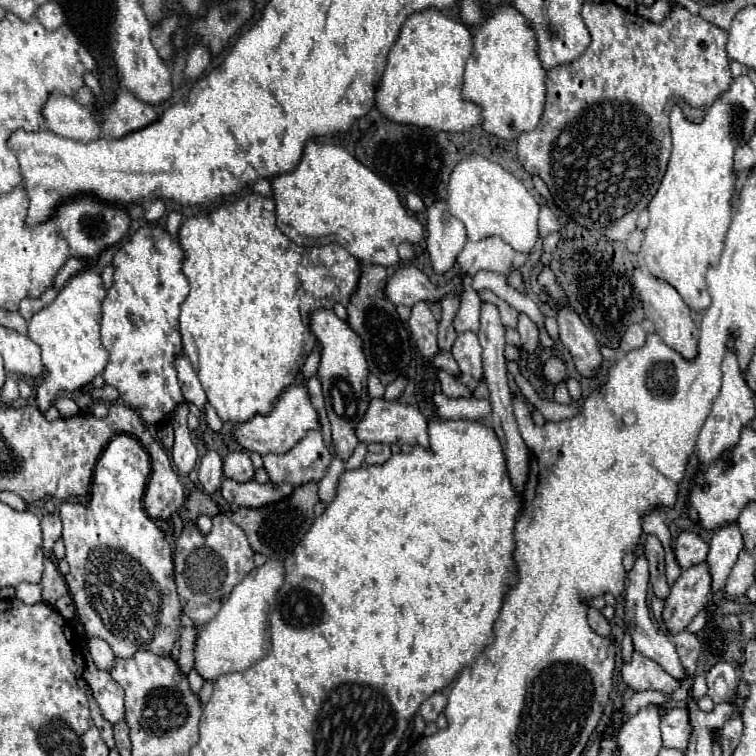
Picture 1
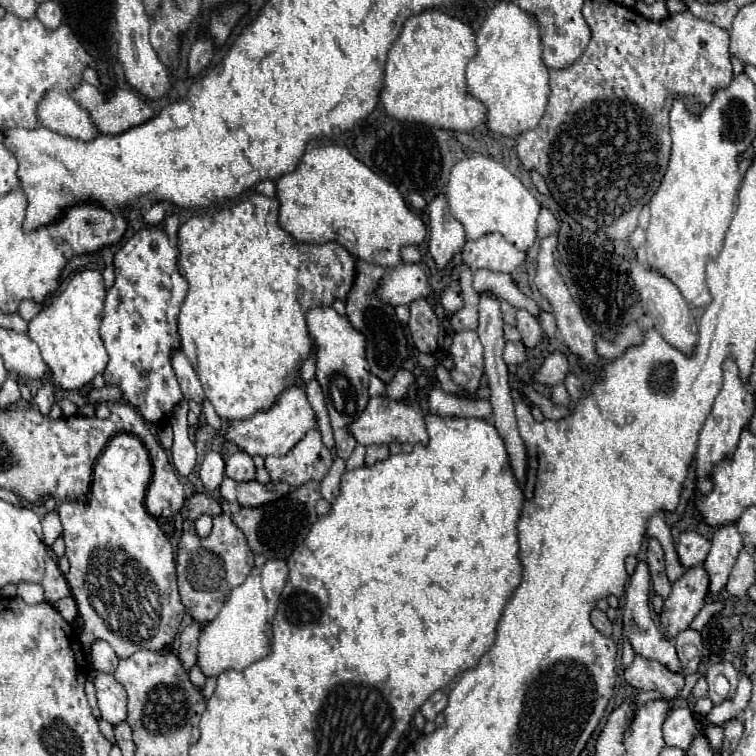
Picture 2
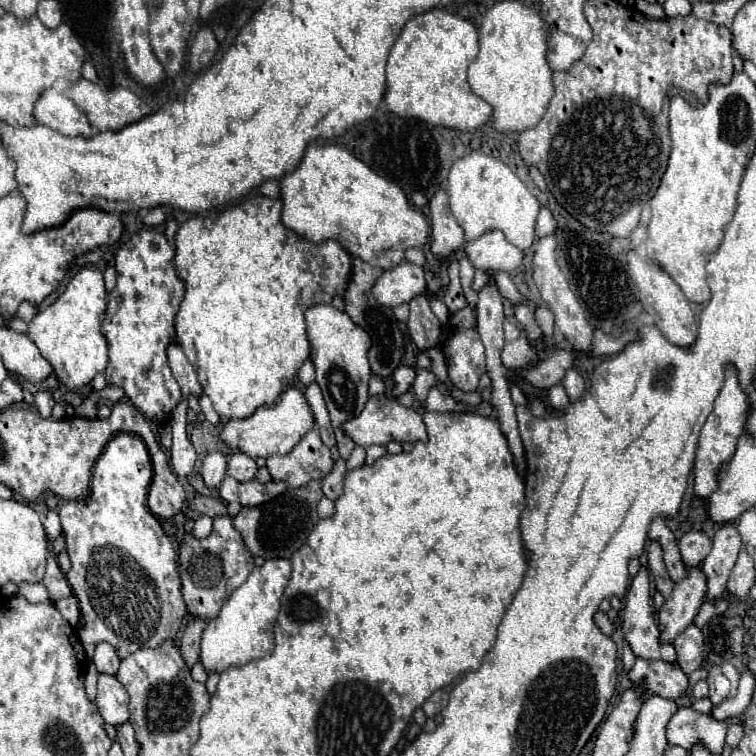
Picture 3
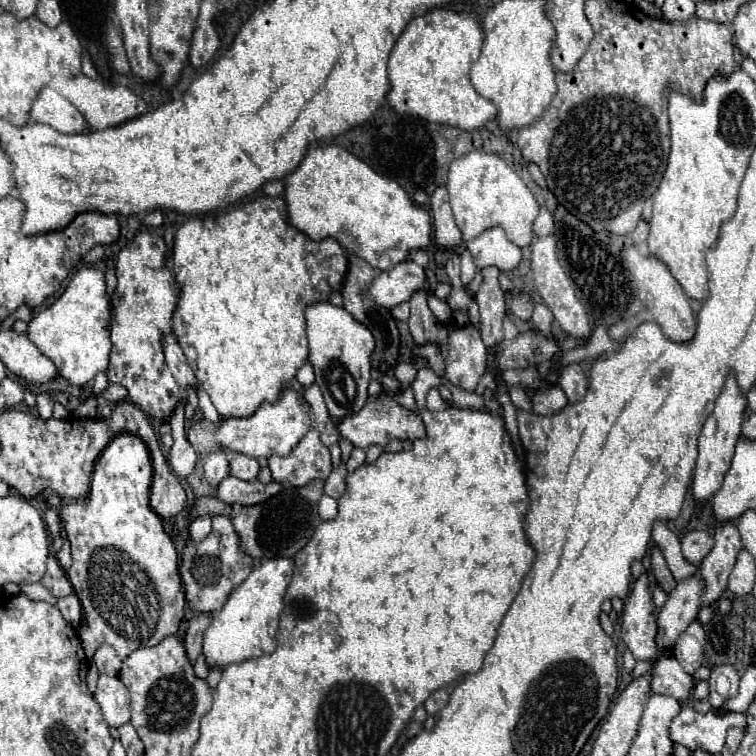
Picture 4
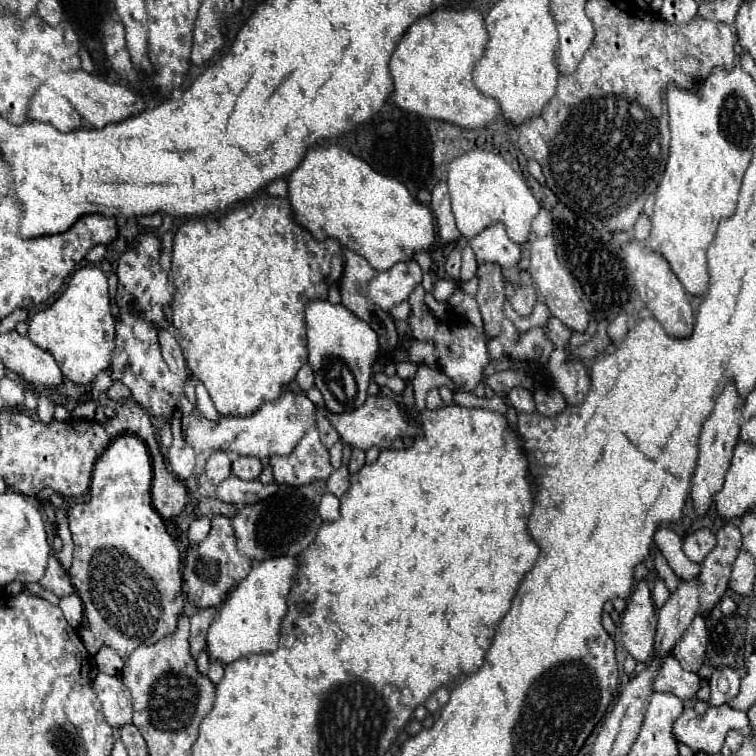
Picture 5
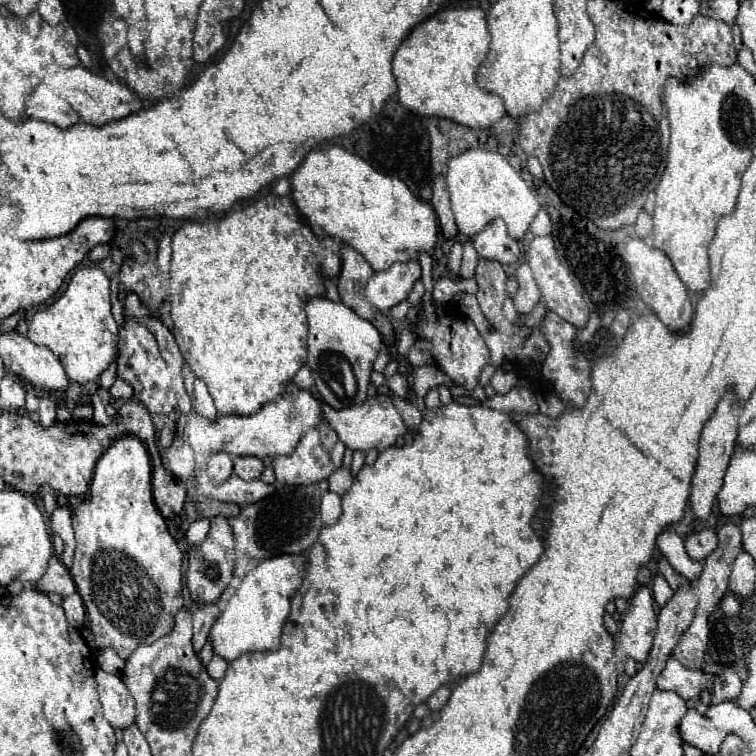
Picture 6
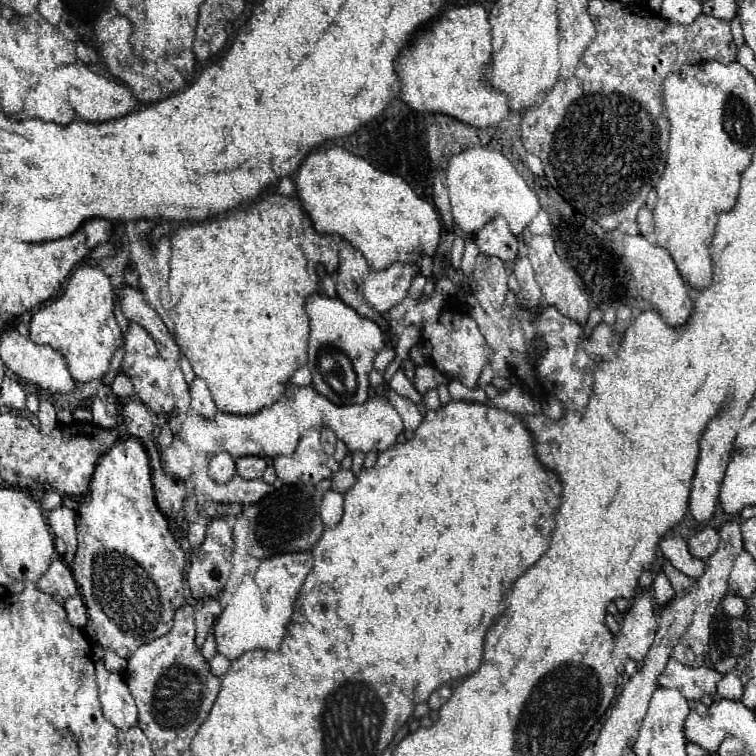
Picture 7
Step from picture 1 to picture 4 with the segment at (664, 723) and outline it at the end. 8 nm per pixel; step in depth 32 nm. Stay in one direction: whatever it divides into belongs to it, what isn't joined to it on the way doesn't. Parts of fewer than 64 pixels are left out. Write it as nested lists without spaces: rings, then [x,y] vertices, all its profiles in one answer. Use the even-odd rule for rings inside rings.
[[[682,706],[680,714],[670,724],[670,740],[690,750],[706,748],[706,752],[710,754],[720,754],[726,740],[726,732],[732,726],[744,730],[746,728],[744,714],[724,714],[720,718],[716,716],[714,708],[706,714],[700,714],[690,706]]]

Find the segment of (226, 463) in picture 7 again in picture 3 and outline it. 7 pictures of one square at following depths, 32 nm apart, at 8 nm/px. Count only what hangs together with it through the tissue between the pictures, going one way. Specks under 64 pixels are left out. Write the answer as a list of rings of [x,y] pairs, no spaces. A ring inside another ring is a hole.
[[[210,452],[202,460],[202,480],[208,488],[218,488],[226,476],[226,458],[222,452]]]

